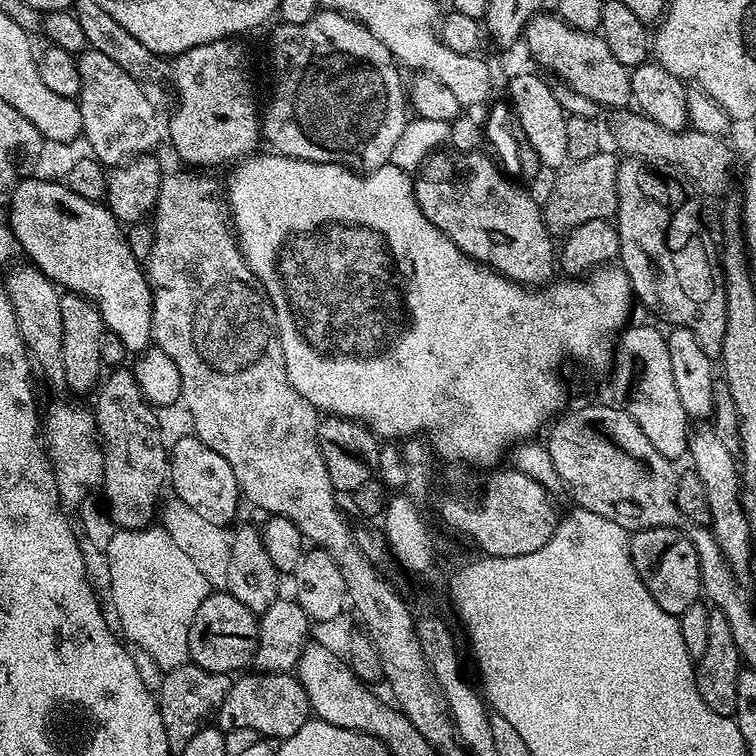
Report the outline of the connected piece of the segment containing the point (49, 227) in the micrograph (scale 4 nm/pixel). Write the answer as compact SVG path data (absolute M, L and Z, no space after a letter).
M24 178L15 188L11 189L10 197L12 201L6 204L6 211L8 213L8 222L13 230L14 238L19 244L19 251L25 256L28 255L30 264L42 273L47 280L51 280L53 284L59 286L61 289L76 292L79 296L85 296L87 300L92 300L98 306L98 310L102 314L102 322L105 329L113 332L118 338L122 338L125 349L129 353L140 354L145 351L153 343L152 338L152 287L148 284L148 277L145 269L142 267L141 261L134 258L134 254L128 245L128 238L125 229L122 227L120 221L114 218L114 214L103 203L87 200L82 198L82 194L74 194L74 190L70 190L67 183L57 182L55 180L40 180L37 178Z

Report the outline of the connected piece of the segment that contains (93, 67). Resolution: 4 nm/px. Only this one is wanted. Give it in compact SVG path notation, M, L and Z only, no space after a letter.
M93 48L79 53L76 56L76 65L78 72L82 74L82 86L78 97L82 114L82 136L85 141L88 139L88 144L92 147L91 155L105 166L115 166L151 153L160 136L162 140L162 124L161 121L160 124L156 121L156 108L152 105L151 98L144 93L145 85L126 74L126 70L118 66L118 62L106 58L106 54Z

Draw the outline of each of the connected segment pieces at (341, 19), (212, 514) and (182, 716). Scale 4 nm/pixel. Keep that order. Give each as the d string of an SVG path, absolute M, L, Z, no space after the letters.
M332 8L317 10L310 18L310 22L301 24L277 23L277 28L272 32L272 97L268 100L268 105L262 108L262 136L269 144L273 153L299 160L309 160L310 162L326 162L327 164L341 164L344 168L359 170L361 173L375 172L377 168L391 161L394 154L394 146L398 138L402 135L404 125L410 119L409 109L406 107L406 84L400 81L401 69L393 60L390 50L366 26L362 26L351 16L345 16L342 12L336 12Z
M195 434L180 436L176 441L171 441L170 455L168 457L168 480L174 496L186 502L195 514L200 514L206 521L221 526L227 525L227 520L240 511L241 491L238 478L234 478L234 470L230 470L230 462L222 458L206 446Z
M191 662L167 669L163 676L160 692L158 688L162 726L166 730L169 753L178 754L186 750L186 742L190 742L190 738L194 738L194 734L198 734L198 730L211 721L208 719L219 713L226 694L232 688L233 677L227 672L202 670Z

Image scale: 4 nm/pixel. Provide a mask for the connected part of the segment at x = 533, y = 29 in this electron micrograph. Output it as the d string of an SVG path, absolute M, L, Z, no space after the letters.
M537 14L529 20L524 27L522 44L528 47L529 54L545 68L543 71L553 72L557 81L568 84L578 94L582 94L582 98L598 102L601 109L627 109L632 104L632 73L629 68L622 66L622 62L618 62L618 58L614 58L614 53L610 46L606 46L603 35L572 28L555 14L549 14L545 20L542 17L543 15Z

